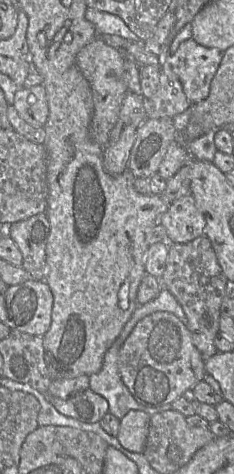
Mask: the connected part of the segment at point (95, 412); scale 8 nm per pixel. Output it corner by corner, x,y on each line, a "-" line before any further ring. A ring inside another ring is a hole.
90,388
67,399
47,395
51,404
63,415
86,423
97,423
109,412
108,401

